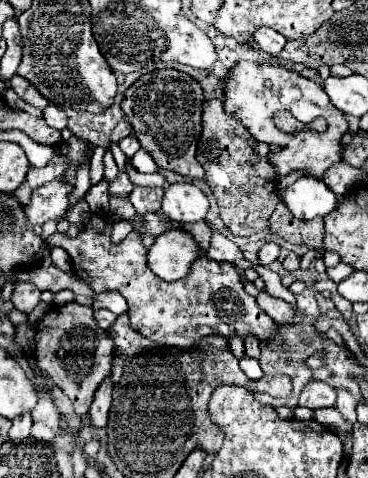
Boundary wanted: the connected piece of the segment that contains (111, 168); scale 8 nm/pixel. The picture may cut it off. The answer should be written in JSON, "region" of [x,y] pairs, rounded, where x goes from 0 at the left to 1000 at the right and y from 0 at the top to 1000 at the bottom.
{"region":[[[291,316],[291,320],[285,320],[285,362],[280,362],[280,374],[302,383],[302,379],[318,370],[318,362],[323,362],[323,358],[318,358],[313,333],[307,333],[302,316]]]}

